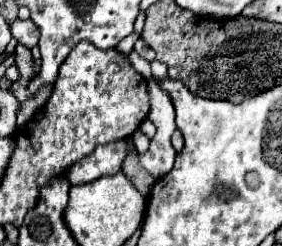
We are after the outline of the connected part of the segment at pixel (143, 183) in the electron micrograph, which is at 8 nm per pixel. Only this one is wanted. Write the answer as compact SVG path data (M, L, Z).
M130 153L126 159L124 159L124 165L122 165L122 171L126 173L126 177L136 185L136 189L146 195L150 193L152 185L156 183L156 179L138 163L138 157L136 153Z

